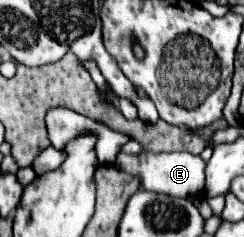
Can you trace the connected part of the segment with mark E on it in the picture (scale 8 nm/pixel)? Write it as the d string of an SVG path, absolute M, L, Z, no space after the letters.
M142 153L142 155L124 155L116 159L116 165L132 175L138 175L142 179L142 189L154 191L154 193L164 193L170 197L190 197L198 195L204 189L204 167L206 163L202 161L200 155L192 153Z

